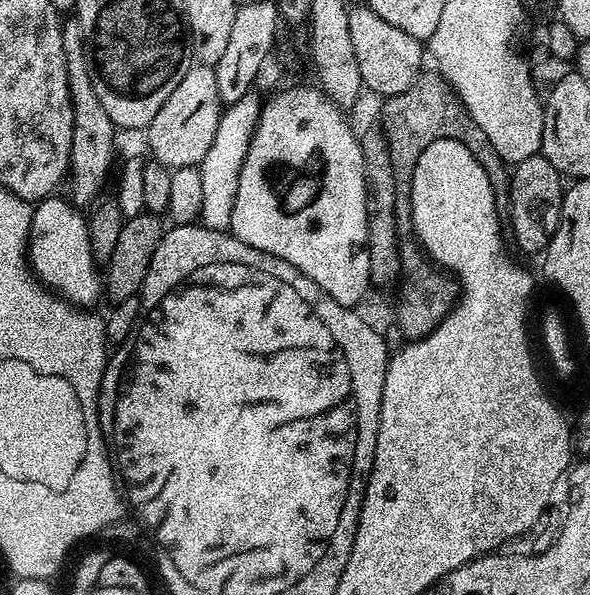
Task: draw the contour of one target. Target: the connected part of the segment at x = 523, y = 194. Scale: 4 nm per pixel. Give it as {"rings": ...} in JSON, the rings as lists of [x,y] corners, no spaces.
{"rings":[[[538,153],[519,161],[512,168],[509,177],[509,206],[507,208],[507,223],[513,226],[513,239],[521,251],[529,255],[540,256],[553,234],[561,223],[561,201],[563,198],[563,176],[561,172],[547,161],[544,155]]]}

